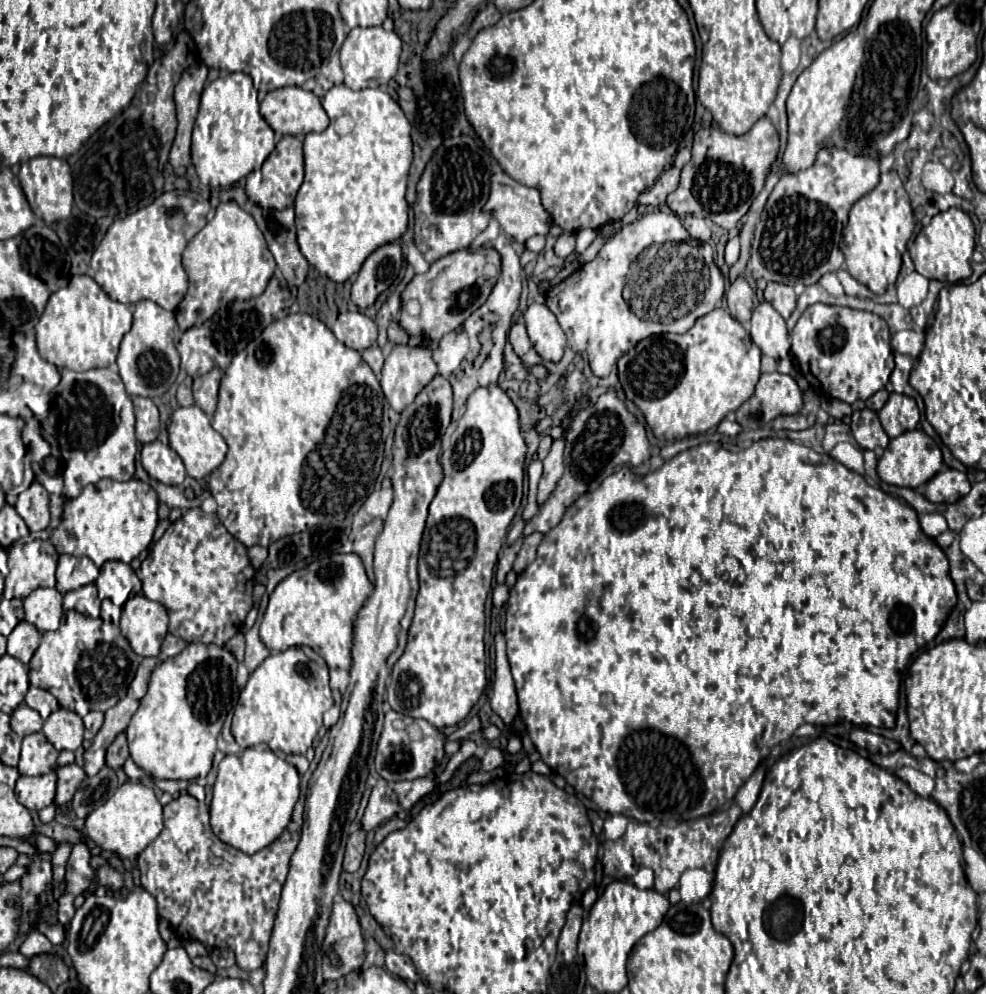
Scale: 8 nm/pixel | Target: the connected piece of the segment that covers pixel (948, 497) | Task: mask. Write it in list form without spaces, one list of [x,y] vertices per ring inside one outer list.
[[[942,469],[926,483],[926,499],[932,503],[954,503],[960,497],[968,495],[970,481],[966,473],[960,473],[956,469]]]

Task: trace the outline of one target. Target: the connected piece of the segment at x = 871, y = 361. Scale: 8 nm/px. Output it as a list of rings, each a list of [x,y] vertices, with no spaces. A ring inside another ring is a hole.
[[[810,305],[790,333],[792,355],[816,393],[854,403],[880,391],[894,369],[890,331],[882,317],[850,307]]]

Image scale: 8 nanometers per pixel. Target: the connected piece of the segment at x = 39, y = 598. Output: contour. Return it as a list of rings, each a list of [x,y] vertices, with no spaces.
[[[36,589],[24,599],[26,621],[40,633],[54,631],[62,619],[62,595],[56,589]]]

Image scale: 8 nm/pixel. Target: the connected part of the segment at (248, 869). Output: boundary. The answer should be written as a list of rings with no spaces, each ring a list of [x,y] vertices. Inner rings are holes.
[[[180,793],[174,801],[164,807],[164,829],[162,833],[138,855],[138,869],[142,887],[156,897],[158,915],[166,919],[172,931],[182,939],[196,939],[206,949],[226,947],[236,953],[236,965],[244,971],[260,969],[266,961],[268,941],[280,901],[280,889],[288,875],[288,863],[296,849],[298,833],[284,831],[266,849],[246,855],[226,843],[222,843],[210,829],[208,805],[188,793]]]

